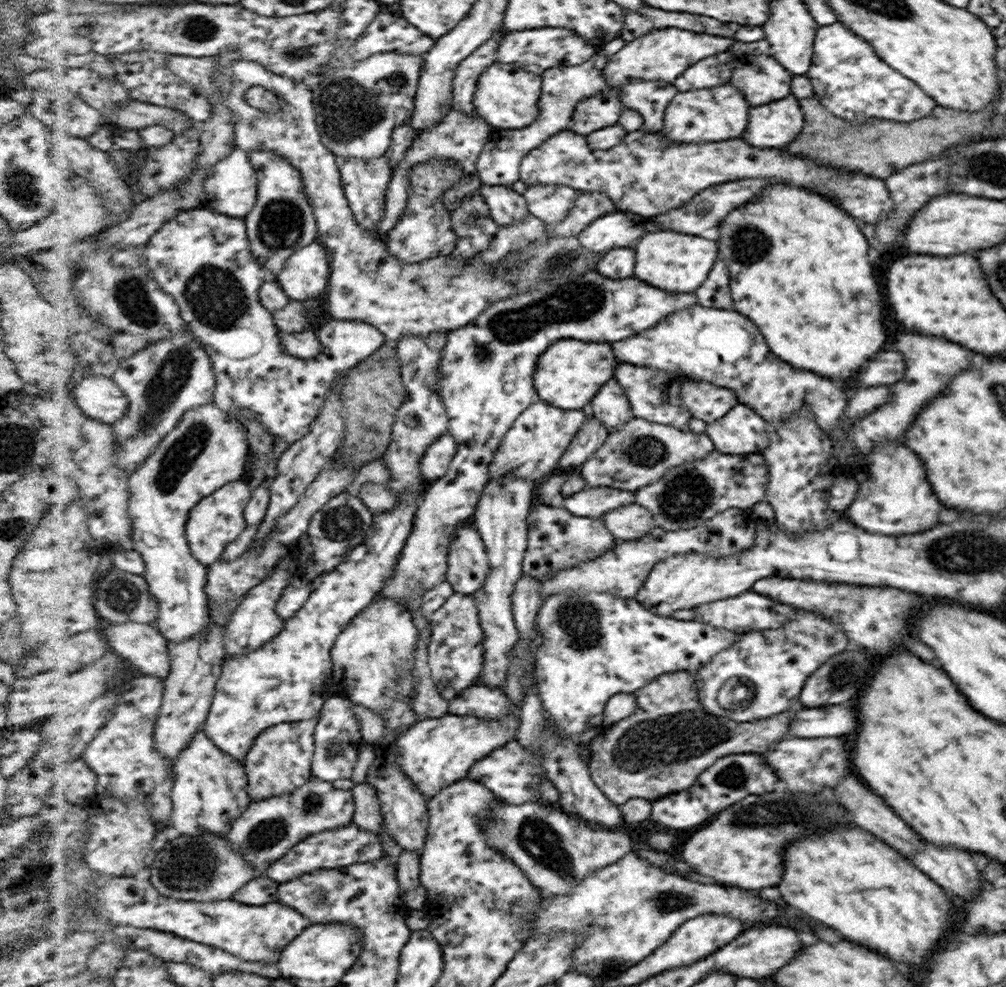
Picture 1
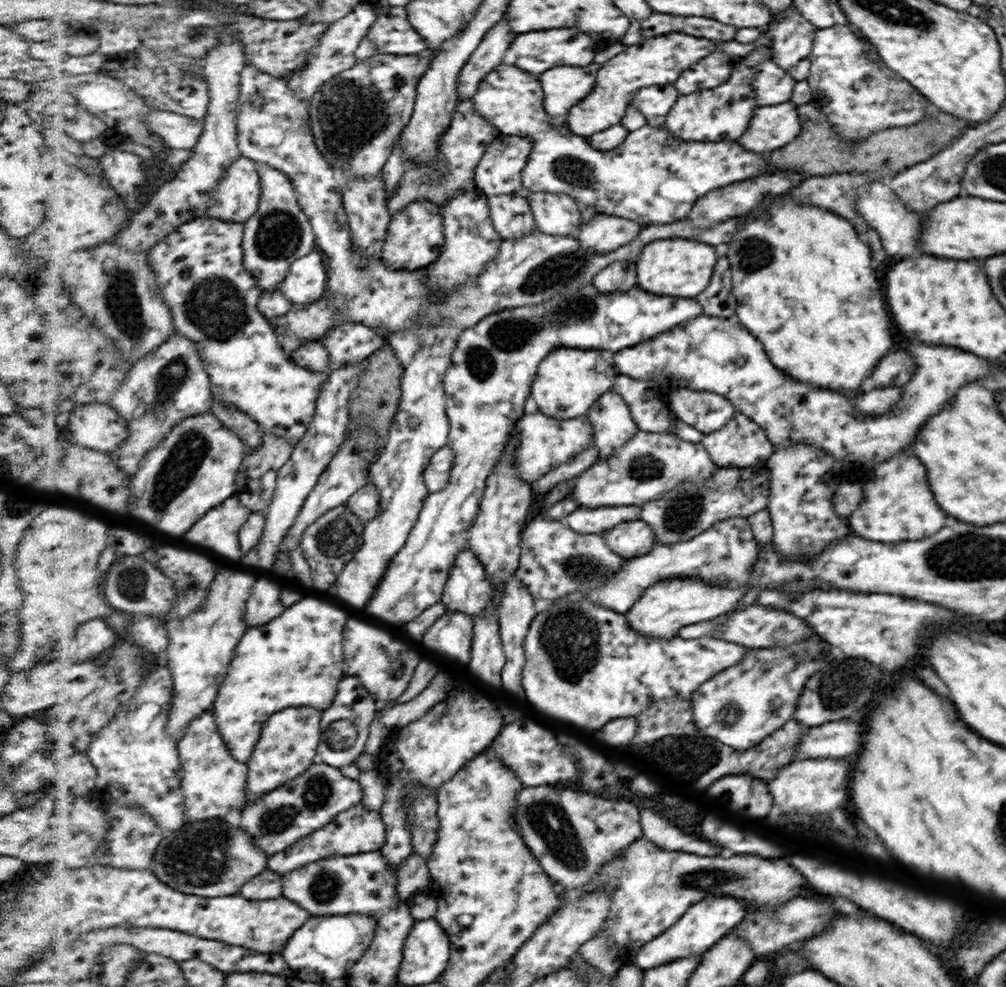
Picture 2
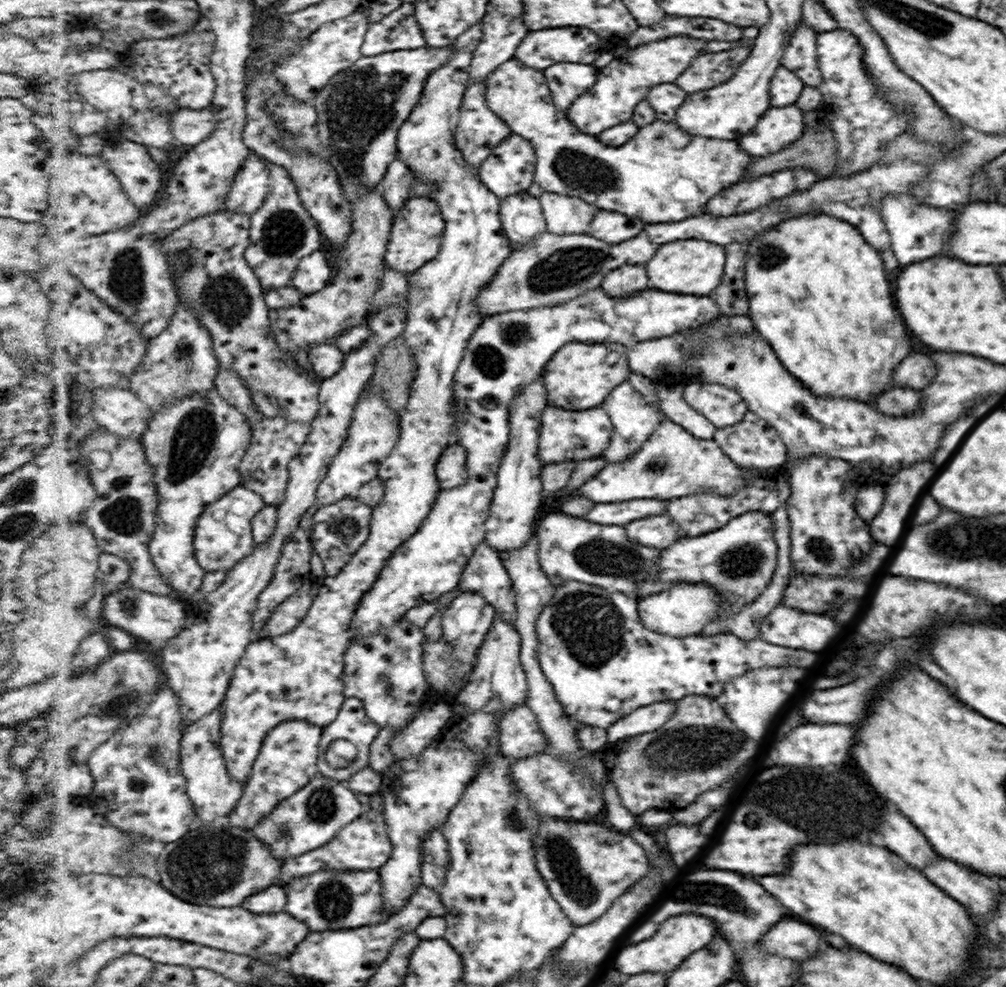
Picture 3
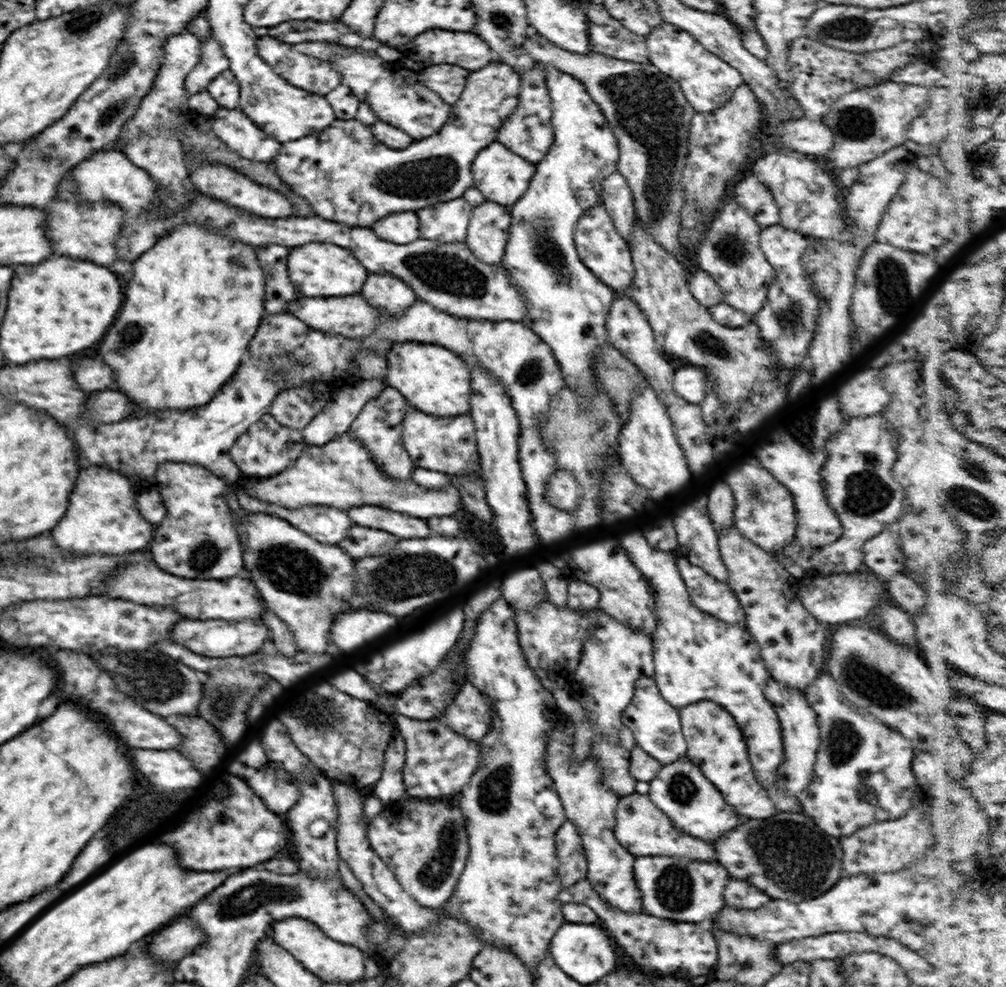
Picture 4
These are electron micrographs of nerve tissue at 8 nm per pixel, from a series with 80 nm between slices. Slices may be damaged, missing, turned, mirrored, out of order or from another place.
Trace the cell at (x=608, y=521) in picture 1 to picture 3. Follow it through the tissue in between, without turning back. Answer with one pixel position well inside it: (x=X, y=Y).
(x=656, y=533)

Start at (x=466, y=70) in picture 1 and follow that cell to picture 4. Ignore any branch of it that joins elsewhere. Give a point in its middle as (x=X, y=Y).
(x=502, y=16)

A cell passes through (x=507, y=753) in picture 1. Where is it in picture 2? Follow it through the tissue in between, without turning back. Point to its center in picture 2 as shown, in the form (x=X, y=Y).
(x=532, y=752)

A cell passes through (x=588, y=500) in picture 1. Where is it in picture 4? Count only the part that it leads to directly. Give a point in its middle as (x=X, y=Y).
(x=391, y=521)

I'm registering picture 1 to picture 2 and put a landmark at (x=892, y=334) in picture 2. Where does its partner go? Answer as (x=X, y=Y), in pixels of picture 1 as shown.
(x=893, y=331)

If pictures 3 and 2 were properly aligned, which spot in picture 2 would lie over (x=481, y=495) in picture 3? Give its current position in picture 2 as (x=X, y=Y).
(x=471, y=503)

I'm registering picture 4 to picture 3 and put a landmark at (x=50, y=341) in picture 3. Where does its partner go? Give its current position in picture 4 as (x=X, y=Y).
(x=942, y=319)

